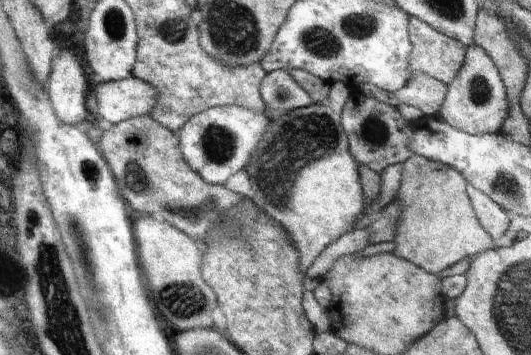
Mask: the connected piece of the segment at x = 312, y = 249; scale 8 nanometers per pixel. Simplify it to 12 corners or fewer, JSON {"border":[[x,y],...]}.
{"border":[[325,103],[277,112],[244,168],[302,273],[366,215]]}

